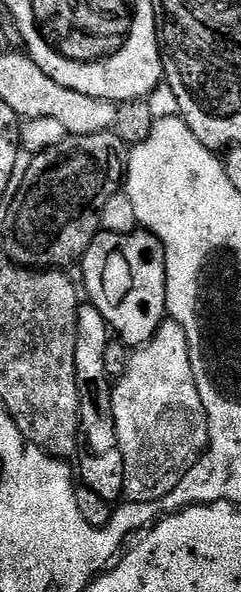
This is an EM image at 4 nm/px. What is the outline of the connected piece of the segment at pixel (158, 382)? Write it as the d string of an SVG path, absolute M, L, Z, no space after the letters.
M166 320L155 336L144 346L132 351L129 363L113 386L111 413L121 466L125 469L123 494L130 502L158 502L165 498L191 472L201 455L209 449L209 413L203 408L195 372L191 368L191 356L187 336L179 323Z

